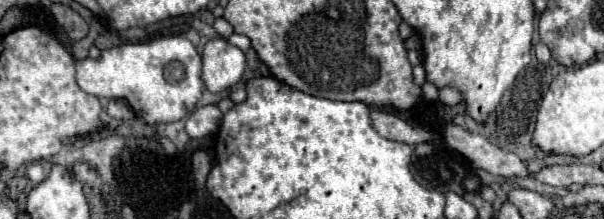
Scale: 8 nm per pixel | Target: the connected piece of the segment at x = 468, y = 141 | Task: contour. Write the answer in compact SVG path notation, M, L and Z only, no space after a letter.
M448 123L444 127L444 139L446 139L448 147L462 153L478 169L484 169L492 175L502 175L502 177L528 175L526 167L522 165L522 161L514 153L502 151L500 147L488 143L484 137L474 135L470 131L462 129L460 125Z

